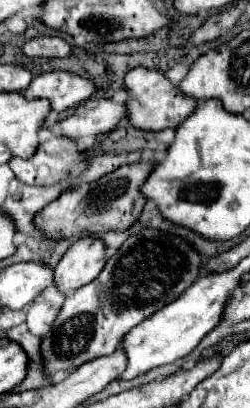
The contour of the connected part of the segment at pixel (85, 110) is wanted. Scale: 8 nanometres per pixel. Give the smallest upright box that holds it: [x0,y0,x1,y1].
[47,99,127,139]

